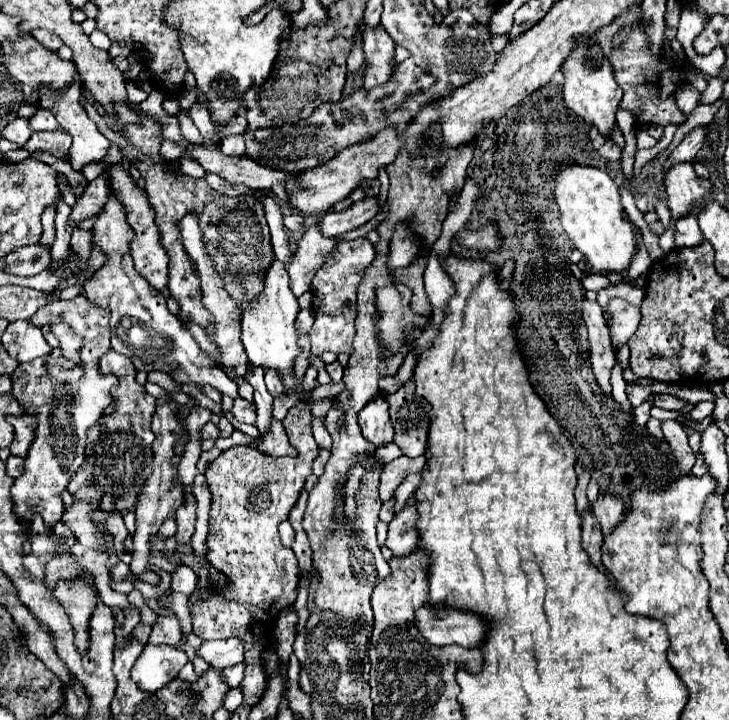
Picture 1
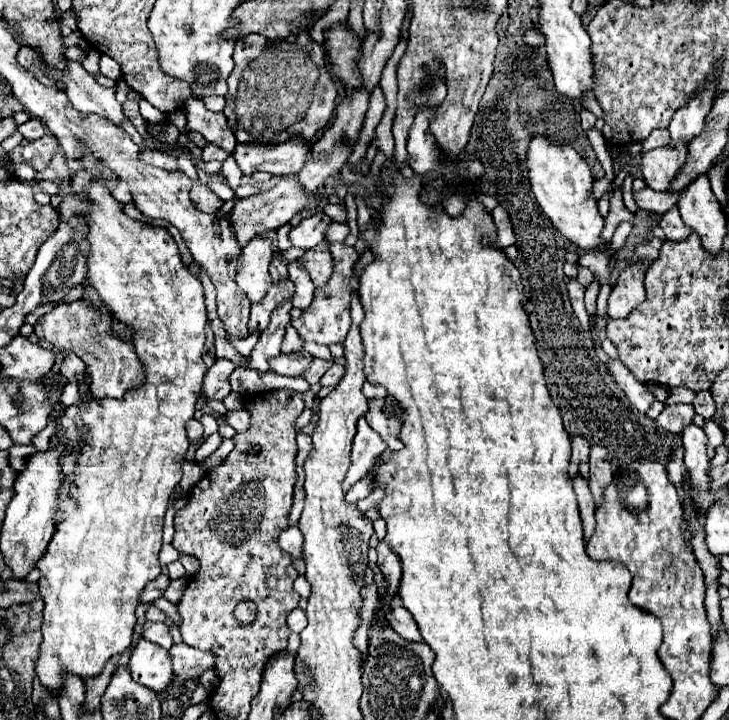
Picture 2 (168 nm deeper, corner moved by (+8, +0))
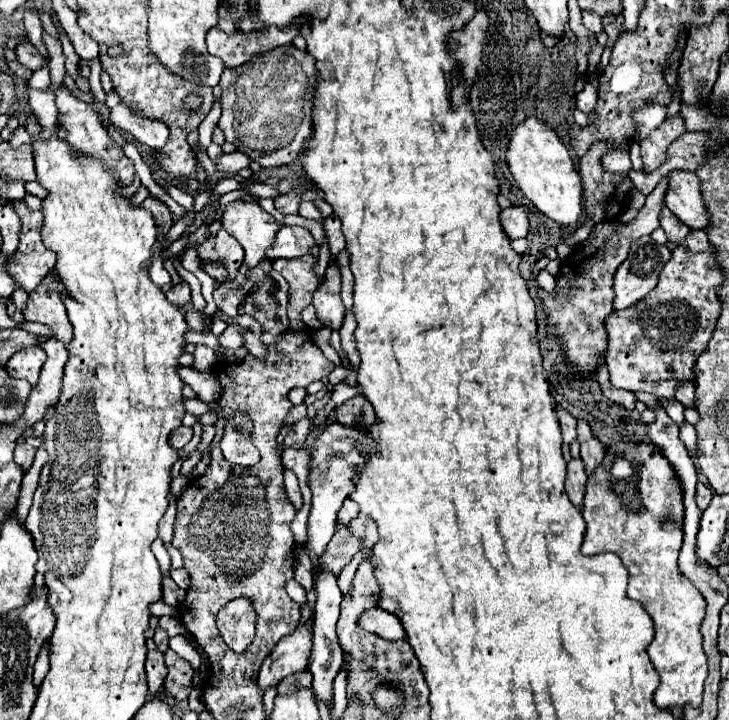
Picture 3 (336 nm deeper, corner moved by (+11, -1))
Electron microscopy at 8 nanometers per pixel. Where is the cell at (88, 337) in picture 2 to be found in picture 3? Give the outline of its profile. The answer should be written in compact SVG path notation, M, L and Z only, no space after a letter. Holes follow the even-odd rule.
M47 276L30 292L28 306L24 310L24 318L28 322L40 322L52 330L52 338L62 342L64 346L72 340L72 324L66 316L66 306L62 296L58 294L60 280Z

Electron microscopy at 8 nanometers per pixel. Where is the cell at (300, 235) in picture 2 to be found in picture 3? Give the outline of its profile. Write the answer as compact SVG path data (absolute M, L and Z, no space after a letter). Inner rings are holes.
M282 226L276 234L274 246L268 250L268 258L296 258L308 254L316 246L308 228Z

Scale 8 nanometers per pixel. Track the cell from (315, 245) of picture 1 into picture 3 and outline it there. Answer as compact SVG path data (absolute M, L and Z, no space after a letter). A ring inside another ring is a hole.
M228 324L224 334L218 338L220 348L240 348L240 346L244 346L244 334L246 332L248 332L248 328L242 328L240 324Z

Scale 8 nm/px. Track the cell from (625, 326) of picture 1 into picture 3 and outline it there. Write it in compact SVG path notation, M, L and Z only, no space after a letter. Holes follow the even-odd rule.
M642 236L630 248L628 258L614 274L614 308L624 310L640 302L658 282L660 268L670 258L670 250Z

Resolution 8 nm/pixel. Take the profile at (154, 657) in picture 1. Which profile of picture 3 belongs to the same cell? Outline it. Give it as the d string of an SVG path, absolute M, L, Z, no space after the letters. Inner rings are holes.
M146 640L148 656L146 656L146 676L148 676L148 692L156 696L164 684L166 678L166 666L164 666L164 654L156 648L152 640Z

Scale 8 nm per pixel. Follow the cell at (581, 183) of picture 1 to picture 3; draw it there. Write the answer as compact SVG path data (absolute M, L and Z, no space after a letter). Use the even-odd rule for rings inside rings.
M526 118L522 124L516 126L516 132L512 134L512 140L508 144L506 162L524 196L550 220L570 226L582 218L584 200L580 174L568 154L568 148L544 122L536 118Z

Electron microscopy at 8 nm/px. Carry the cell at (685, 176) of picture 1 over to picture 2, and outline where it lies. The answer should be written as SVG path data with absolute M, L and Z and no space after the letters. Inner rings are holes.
M679 143L679 147L665 145L643 153L639 169L643 173L647 187L651 187L653 191L667 191L679 167L683 167L685 157L687 157L685 143Z

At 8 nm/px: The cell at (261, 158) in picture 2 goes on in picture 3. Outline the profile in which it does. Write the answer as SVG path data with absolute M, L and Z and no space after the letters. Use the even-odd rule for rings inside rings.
M232 152L232 154L224 154L222 160L216 164L218 172L226 172L226 174L238 174L242 168L248 168L252 164L252 158L246 156L244 152Z

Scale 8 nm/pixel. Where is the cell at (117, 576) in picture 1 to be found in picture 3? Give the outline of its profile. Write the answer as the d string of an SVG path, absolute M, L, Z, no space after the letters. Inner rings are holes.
M164 576L164 580L162 580L162 600L166 604L170 604L170 606L176 606L176 604L180 604L184 600L184 596L186 596L186 592L182 588L178 588L172 582L170 576Z

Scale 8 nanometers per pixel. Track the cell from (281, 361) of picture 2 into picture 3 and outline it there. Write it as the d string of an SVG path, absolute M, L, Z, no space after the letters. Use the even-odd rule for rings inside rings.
M248 332L248 340L246 340L246 344L244 344L246 348L248 348L248 352L252 354L252 356L262 356L262 358L266 358L266 344L260 340L260 338L256 338L252 332Z

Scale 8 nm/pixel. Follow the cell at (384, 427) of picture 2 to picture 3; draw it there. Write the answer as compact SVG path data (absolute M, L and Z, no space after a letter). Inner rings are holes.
M354 396L336 408L336 420L342 424L376 424L378 416L366 396Z

